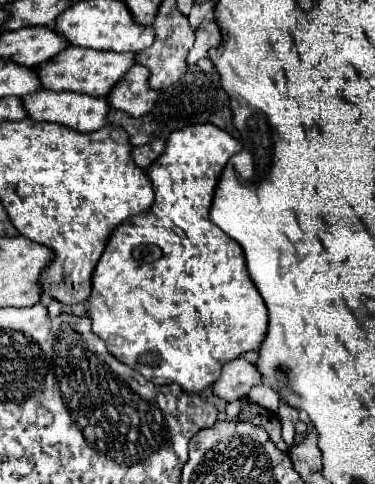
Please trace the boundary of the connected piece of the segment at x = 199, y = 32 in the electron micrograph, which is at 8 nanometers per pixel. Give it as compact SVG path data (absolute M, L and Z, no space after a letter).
M204 19L200 23L200 27L196 29L196 41L194 41L194 45L192 45L192 49L190 49L188 57L186 57L188 65L194 65L198 59L206 57L208 49L218 47L220 41L222 41L222 33L220 33L220 27L216 25L216 21Z

